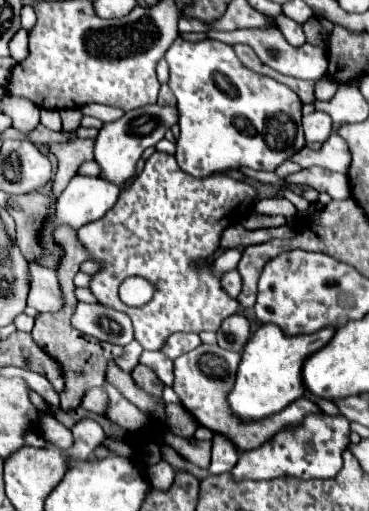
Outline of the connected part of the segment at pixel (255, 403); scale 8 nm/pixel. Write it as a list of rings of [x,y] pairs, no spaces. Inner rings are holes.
[[[262,324],[248,344],[244,346],[242,362],[236,374],[236,384],[232,392],[228,394],[230,408],[242,418],[242,420],[258,420],[262,416],[276,414],[278,410],[286,408],[290,402],[298,400],[304,394],[304,380],[302,380],[302,366],[304,360],[324,348],[336,328],[326,326],[312,334],[298,334],[298,336],[286,336],[276,324]]]

